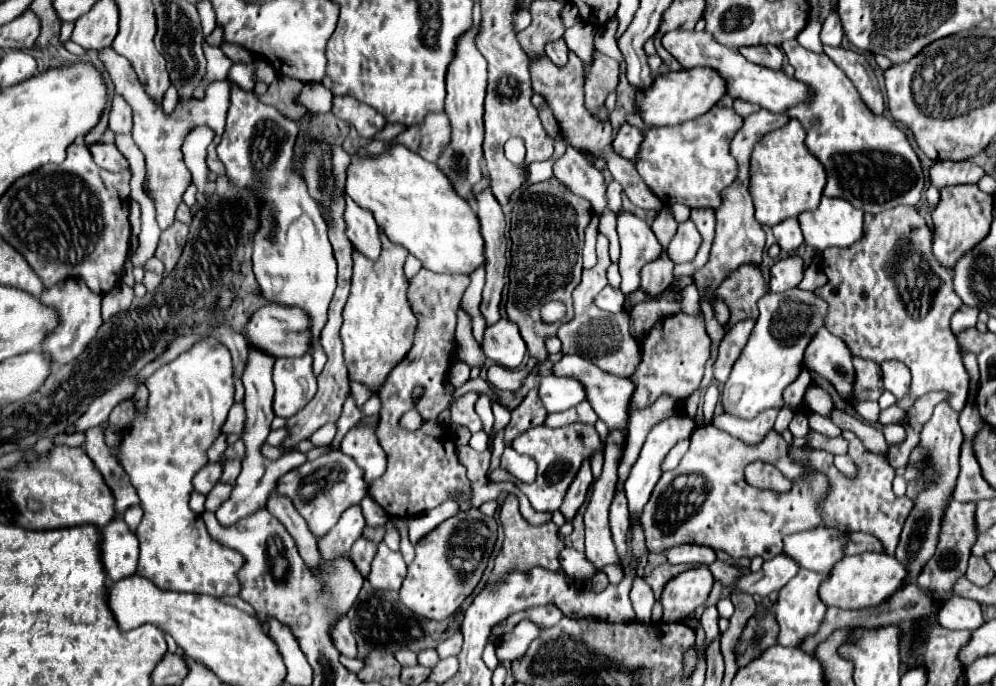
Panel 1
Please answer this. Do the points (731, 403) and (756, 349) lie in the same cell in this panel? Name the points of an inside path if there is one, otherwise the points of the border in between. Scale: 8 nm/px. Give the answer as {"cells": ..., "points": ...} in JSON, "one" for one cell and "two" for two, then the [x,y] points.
{"cells":"one","points":[[734,406],[744,402]]}

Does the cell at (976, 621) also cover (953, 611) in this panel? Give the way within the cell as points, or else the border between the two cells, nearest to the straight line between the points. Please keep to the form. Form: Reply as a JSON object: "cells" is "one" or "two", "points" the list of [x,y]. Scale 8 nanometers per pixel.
{"cells":"one","points":[[966,617]]}

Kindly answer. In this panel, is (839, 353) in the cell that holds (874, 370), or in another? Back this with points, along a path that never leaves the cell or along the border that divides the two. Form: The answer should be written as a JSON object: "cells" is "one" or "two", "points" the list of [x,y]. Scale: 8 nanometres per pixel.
{"cells":"two","points":[[854,356],[852,362],[856,371],[856,381],[854,386],[854,394],[856,394],[856,398],[862,398],[862,400],[878,400]]}

